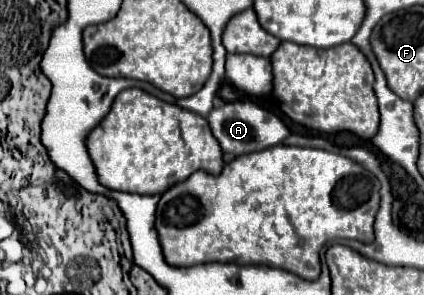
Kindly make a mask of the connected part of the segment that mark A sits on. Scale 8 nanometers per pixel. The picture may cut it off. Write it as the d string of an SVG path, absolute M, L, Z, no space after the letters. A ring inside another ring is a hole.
M235 100L235 102L227 102L215 110L211 110L207 114L207 122L209 128L213 132L213 136L217 138L221 150L231 152L235 156L239 154L249 154L249 152L257 152L257 150L265 150L269 146L281 144L287 136L289 130L287 126L281 122L279 116L275 116L273 112L257 106L251 100Z

